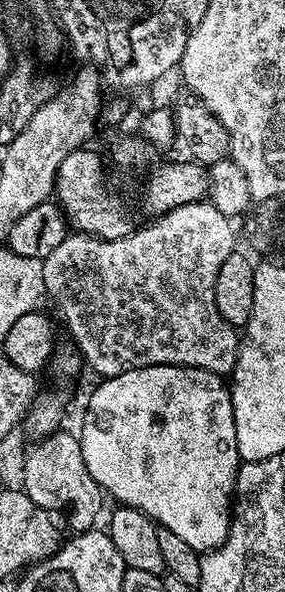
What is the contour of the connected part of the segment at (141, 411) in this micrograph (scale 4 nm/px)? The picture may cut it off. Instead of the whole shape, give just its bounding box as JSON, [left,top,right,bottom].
[79,364,239,554]

